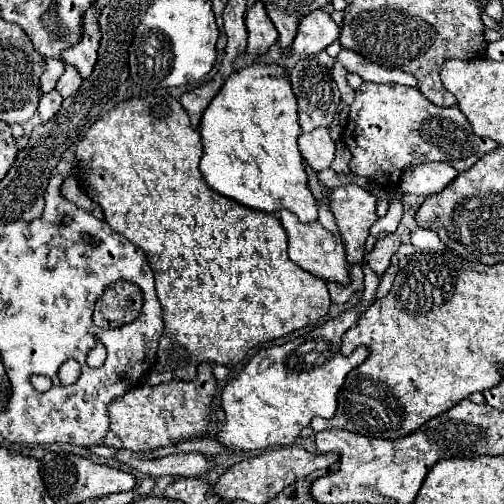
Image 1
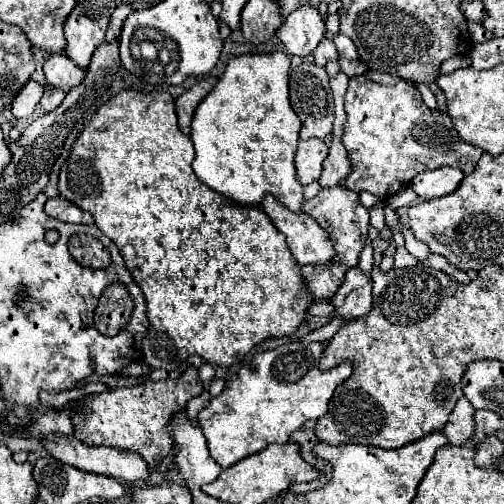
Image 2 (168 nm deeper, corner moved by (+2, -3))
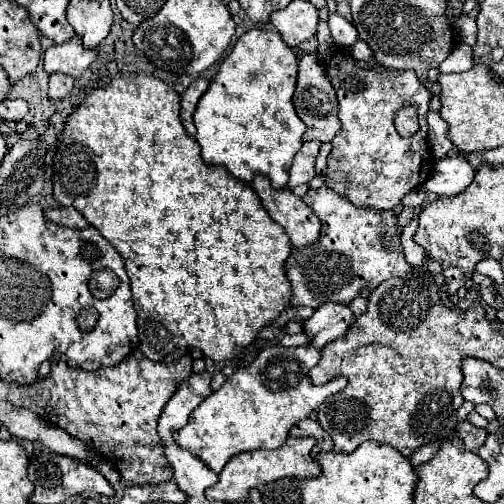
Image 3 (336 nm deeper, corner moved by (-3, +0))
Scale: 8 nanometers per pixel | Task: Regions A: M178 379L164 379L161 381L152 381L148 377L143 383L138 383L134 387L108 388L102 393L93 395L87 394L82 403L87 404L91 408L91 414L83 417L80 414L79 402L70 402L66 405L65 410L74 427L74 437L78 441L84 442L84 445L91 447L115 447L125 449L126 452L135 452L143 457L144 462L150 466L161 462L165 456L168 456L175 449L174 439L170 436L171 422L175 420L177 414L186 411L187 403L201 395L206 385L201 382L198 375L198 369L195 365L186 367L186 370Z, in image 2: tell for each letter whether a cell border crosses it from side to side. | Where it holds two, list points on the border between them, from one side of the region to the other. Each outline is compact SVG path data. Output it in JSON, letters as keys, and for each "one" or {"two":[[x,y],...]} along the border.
{"A":"one"}

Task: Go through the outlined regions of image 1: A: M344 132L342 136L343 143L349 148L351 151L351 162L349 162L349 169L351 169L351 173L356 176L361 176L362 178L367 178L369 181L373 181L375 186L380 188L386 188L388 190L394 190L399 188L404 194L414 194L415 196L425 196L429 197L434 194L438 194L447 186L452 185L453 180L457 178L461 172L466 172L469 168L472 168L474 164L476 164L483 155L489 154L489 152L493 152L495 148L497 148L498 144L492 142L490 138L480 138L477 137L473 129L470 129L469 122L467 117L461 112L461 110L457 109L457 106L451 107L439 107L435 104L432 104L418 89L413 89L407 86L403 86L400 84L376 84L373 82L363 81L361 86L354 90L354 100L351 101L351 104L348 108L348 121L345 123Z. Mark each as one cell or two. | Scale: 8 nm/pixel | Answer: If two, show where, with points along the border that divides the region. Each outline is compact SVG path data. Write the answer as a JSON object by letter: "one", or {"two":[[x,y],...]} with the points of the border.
{"A":{"two":[[460,172],[445,161],[418,163],[406,168],[402,172],[397,184],[398,187]]}}

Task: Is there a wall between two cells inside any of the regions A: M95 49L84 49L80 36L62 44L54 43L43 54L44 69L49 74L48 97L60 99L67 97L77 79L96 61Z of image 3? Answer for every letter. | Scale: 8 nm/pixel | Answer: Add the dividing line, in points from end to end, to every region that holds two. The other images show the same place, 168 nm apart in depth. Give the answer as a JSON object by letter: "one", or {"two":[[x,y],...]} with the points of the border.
{"A":{"two":[[49,74],[60,72],[75,78]]}}

